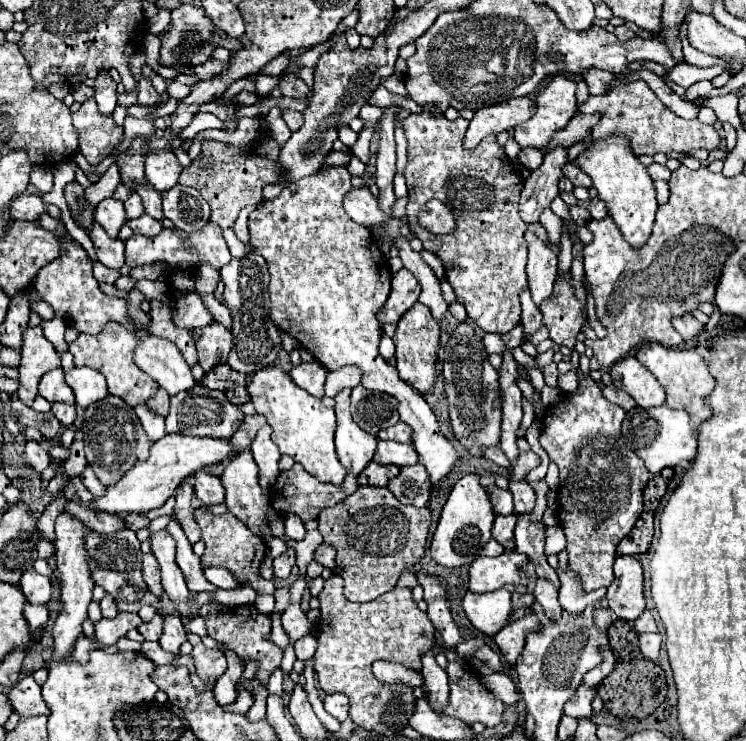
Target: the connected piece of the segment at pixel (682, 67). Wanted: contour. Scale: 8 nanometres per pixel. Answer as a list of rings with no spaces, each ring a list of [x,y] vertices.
[[[724,62],[724,64],[714,64],[710,68],[698,68],[698,66],[692,66],[692,64],[678,64],[672,72],[668,72],[668,78],[674,80],[678,86],[682,88],[690,88],[694,82],[698,80],[714,80],[718,74],[722,72],[730,72],[730,66]]]

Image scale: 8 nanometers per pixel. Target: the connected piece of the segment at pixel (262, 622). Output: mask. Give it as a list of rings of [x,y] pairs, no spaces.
[[[238,606],[238,608],[222,608],[222,610],[210,610],[210,614],[206,616],[206,630],[208,636],[216,640],[218,648],[224,650],[234,650],[242,662],[242,666],[246,666],[250,660],[256,662],[256,680],[262,686],[268,686],[268,680],[272,676],[274,670],[280,668],[282,662],[282,650],[268,640],[272,628],[272,620],[270,614],[262,614],[258,612],[256,606]]]

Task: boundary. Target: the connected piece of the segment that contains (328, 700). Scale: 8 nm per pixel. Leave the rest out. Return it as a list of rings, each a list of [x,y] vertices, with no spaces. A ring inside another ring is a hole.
[[[332,694],[324,698],[324,708],[328,714],[332,714],[336,720],[344,722],[348,718],[348,698],[344,694]]]

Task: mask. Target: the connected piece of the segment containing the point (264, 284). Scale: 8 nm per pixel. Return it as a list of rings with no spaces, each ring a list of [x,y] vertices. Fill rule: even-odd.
[[[250,254],[248,260],[232,260],[224,268],[220,268],[220,276],[226,284],[224,290],[224,306],[232,316],[232,352],[228,356],[228,366],[236,372],[254,374],[264,366],[270,366],[282,348],[280,330],[270,318],[270,298],[268,298],[268,268],[262,256]]]

